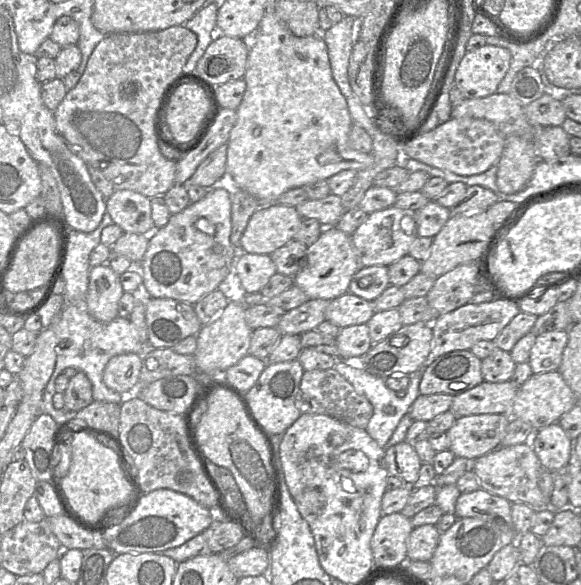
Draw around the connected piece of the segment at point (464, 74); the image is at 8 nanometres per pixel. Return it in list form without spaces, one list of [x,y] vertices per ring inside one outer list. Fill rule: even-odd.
[[[489,45],[466,51],[454,76],[464,98],[481,98],[496,93],[511,62],[507,48]]]

